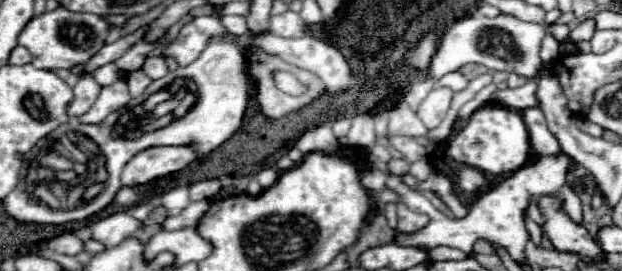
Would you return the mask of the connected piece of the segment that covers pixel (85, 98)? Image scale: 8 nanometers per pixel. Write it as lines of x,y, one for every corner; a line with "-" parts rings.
91,74
79,76
79,82
73,88
75,104
71,104
71,116
81,116
83,112
87,112
93,106
93,102
97,100
99,92
101,92
101,86
95,82
95,78

